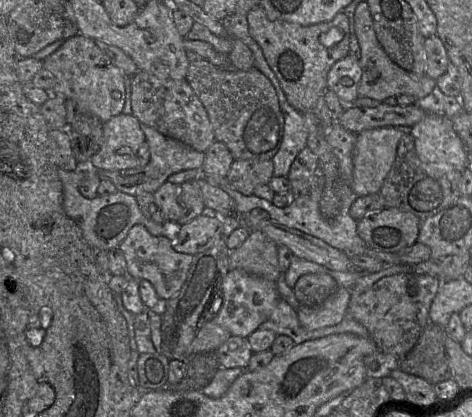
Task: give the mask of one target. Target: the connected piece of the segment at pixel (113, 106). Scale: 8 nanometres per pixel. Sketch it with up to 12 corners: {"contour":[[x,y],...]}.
{"contour":[[78,34],[43,61],[51,94],[104,123],[123,113],[125,74]]}

